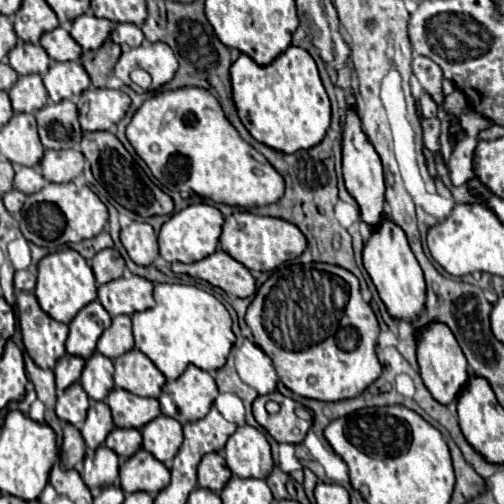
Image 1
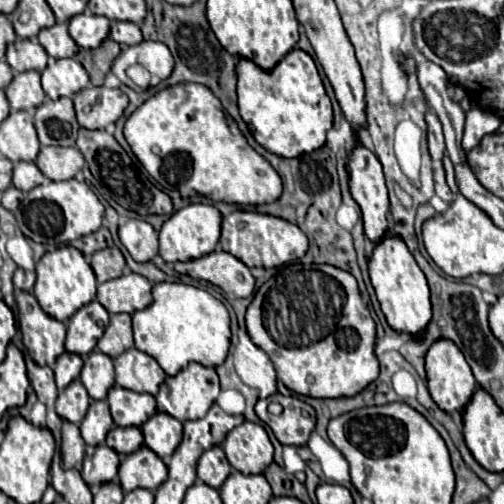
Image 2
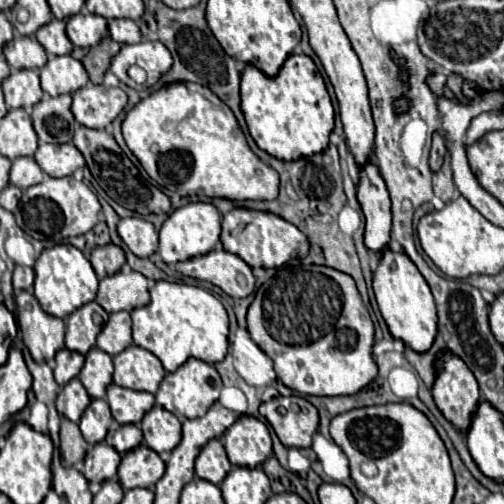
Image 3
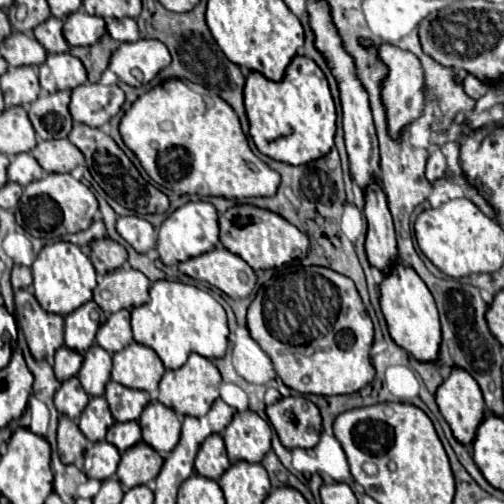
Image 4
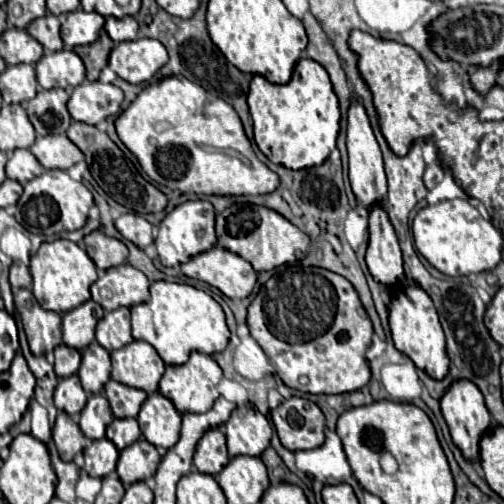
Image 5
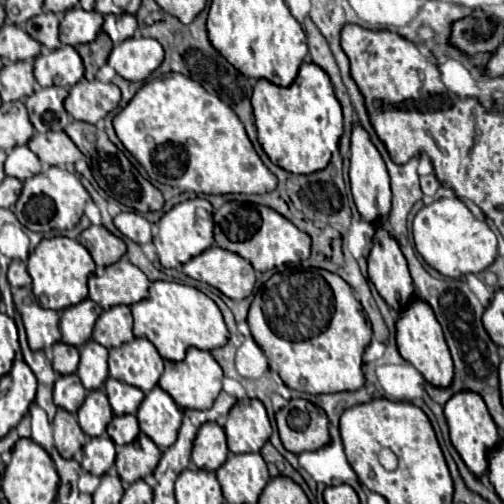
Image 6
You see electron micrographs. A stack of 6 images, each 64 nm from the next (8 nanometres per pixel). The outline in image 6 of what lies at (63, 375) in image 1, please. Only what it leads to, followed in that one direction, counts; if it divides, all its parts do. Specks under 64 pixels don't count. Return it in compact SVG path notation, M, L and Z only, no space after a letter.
M66 342L52 346L52 366L58 374L74 374L78 368L78 350Z

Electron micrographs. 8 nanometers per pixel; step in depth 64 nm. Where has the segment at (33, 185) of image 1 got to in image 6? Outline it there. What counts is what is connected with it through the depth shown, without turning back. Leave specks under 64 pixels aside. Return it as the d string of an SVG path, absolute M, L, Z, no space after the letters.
M16 146L8 152L8 158L4 162L4 170L8 176L14 176L18 180L26 180L28 176L34 176L42 170L38 156L28 146Z

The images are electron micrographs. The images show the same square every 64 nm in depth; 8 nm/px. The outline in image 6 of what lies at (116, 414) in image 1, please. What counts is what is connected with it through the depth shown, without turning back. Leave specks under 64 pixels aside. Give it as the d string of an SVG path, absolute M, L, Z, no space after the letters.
M114 378L106 380L104 390L106 390L106 396L110 398L110 406L112 406L114 414L118 414L118 416L136 414L140 402L144 398L144 392L140 388L120 382L120 380L114 380Z

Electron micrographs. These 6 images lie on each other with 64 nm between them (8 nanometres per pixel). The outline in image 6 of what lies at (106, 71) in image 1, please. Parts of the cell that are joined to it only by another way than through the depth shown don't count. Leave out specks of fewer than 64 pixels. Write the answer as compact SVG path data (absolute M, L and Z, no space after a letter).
M98 32L94 42L76 46L76 52L80 52L80 58L86 68L86 80L92 80L96 76L96 70L108 60L108 54L112 50L112 40L108 40L106 32Z

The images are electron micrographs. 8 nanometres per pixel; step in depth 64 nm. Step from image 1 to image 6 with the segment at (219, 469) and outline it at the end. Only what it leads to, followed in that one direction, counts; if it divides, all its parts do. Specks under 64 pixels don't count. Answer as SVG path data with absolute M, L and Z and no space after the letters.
M206 422L200 426L198 436L192 446L192 462L202 470L218 470L228 454L224 428L216 422Z

